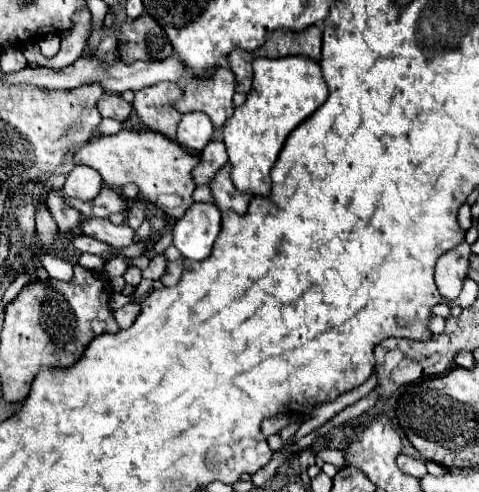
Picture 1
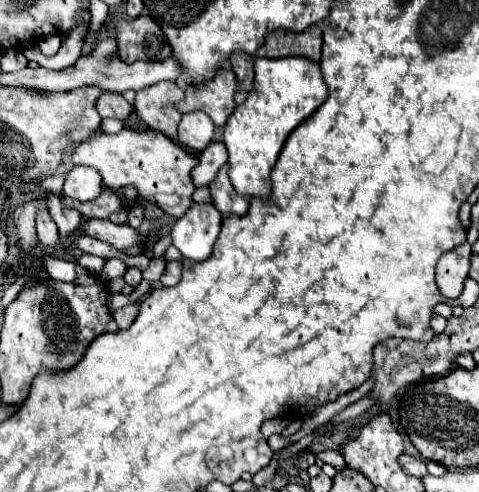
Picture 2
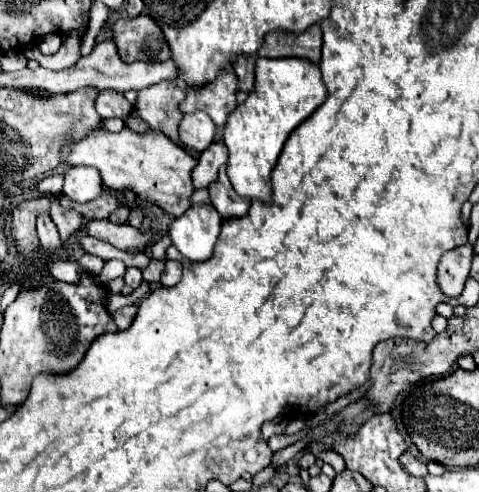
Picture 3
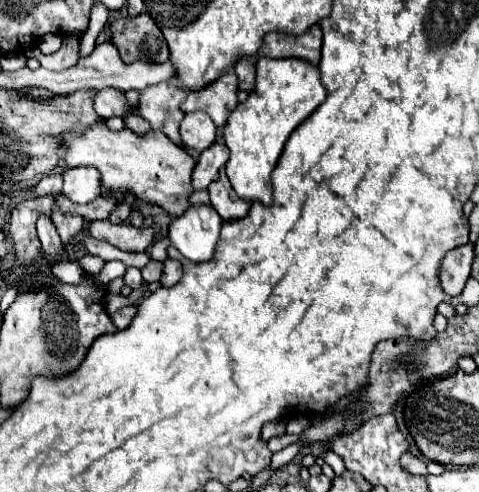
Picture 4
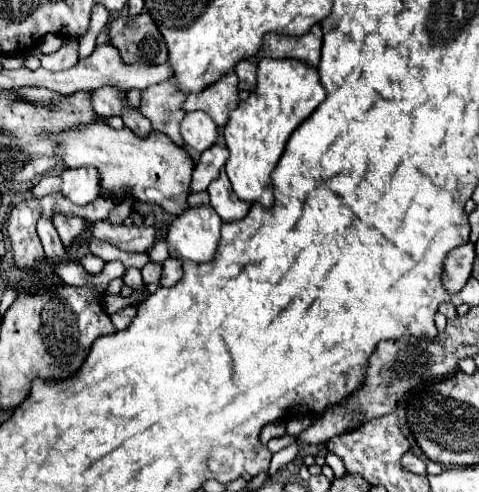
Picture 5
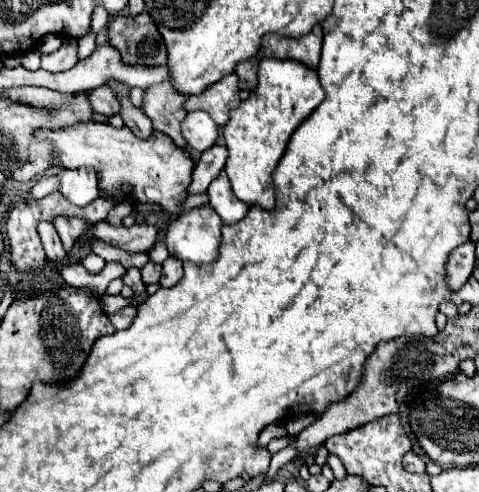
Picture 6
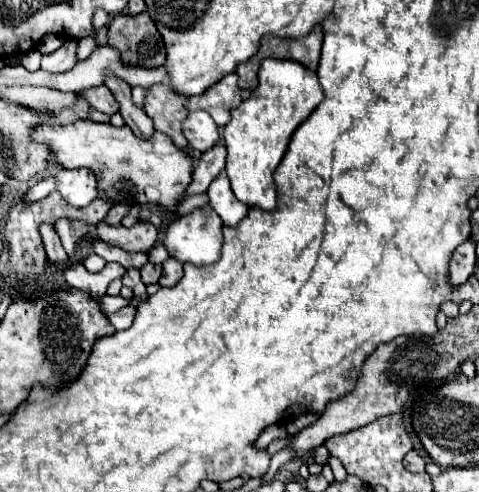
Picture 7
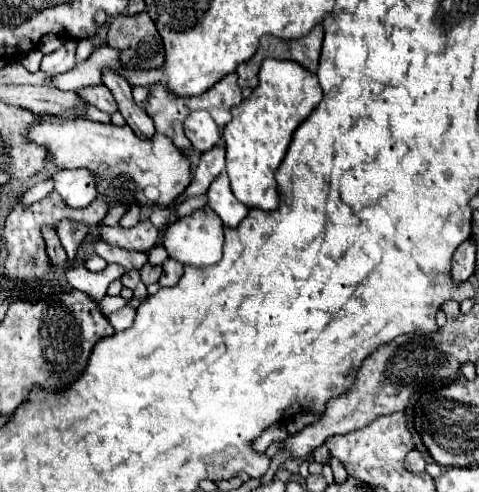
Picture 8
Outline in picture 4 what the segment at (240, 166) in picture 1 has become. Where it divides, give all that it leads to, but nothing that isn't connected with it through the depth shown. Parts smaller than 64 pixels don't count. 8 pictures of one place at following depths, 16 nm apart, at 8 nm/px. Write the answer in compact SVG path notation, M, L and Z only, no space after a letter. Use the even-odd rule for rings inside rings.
M260 58L256 62L256 88L246 102L238 104L224 126L224 144L230 150L226 174L240 198L250 202L260 200L262 204L272 202L270 172L274 170L288 136L324 100L326 88L320 80L320 70L312 68L312 64L284 58Z

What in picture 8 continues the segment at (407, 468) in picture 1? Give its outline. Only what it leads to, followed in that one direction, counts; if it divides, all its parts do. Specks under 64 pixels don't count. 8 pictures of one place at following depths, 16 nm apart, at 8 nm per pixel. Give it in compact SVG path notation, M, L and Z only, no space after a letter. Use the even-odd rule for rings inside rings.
M418 450L408 452L404 464L406 464L406 468L412 470L412 472L424 472L424 468L426 468L426 460L424 460L424 456L422 456Z

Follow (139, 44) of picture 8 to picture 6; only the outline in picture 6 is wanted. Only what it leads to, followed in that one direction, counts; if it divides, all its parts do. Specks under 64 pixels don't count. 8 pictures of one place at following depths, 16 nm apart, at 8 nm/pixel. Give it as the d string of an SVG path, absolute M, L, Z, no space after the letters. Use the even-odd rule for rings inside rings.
M146 12L138 16L116 16L110 22L108 38L120 50L124 62L142 62L146 66L166 64L166 44Z

